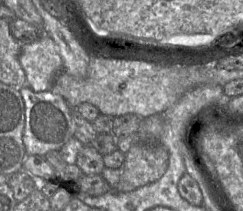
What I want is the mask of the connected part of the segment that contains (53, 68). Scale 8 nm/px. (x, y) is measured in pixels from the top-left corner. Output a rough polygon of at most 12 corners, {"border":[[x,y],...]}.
{"border":[[42,32],[22,45],[28,86],[51,90],[63,71],[58,46]]}

